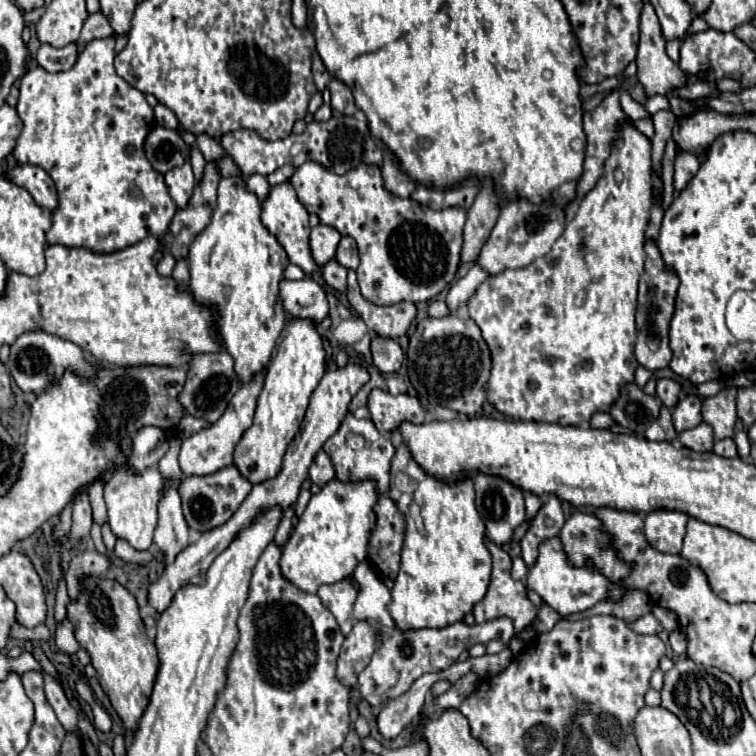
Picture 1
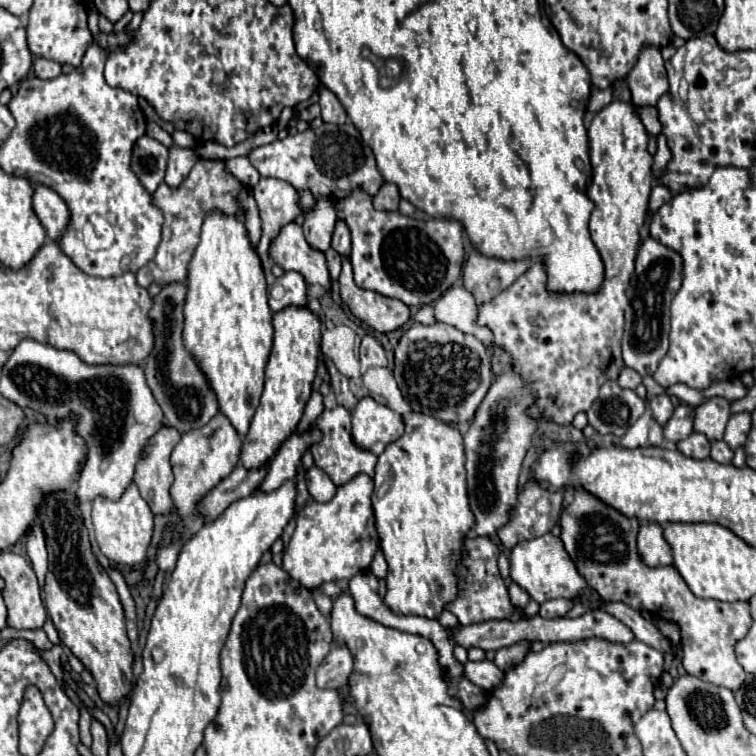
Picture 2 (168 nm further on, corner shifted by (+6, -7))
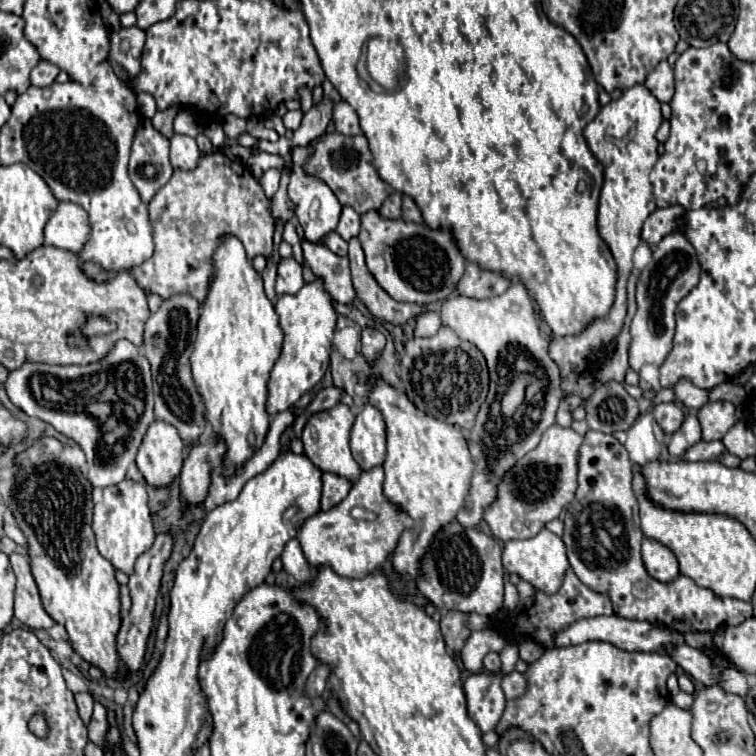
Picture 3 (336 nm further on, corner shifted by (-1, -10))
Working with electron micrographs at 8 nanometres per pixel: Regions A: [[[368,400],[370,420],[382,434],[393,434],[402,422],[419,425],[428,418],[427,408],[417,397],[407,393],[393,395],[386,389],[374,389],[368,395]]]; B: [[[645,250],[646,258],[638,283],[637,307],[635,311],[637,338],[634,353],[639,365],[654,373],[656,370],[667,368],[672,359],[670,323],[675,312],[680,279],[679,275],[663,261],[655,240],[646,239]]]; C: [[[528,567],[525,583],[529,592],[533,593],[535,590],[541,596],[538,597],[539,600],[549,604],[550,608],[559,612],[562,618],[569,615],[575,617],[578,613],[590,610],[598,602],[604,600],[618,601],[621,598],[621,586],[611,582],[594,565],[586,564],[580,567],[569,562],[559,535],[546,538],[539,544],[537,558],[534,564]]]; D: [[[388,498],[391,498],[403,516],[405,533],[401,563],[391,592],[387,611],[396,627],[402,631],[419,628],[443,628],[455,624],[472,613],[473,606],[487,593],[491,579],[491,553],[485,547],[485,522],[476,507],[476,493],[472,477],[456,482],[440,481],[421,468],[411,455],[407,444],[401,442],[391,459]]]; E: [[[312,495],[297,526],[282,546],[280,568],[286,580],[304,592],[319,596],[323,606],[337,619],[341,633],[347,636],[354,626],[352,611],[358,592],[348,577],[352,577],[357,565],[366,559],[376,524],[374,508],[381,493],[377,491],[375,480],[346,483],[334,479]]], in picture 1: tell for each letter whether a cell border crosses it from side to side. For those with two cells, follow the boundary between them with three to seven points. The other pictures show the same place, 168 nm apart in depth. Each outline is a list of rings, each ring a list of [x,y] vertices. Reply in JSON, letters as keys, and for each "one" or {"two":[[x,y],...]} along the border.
{"A":"one","B":"one","C":"one","D":"one","E":{"two":[[347,579],[343,578],[332,583],[324,583],[316,593]]}}

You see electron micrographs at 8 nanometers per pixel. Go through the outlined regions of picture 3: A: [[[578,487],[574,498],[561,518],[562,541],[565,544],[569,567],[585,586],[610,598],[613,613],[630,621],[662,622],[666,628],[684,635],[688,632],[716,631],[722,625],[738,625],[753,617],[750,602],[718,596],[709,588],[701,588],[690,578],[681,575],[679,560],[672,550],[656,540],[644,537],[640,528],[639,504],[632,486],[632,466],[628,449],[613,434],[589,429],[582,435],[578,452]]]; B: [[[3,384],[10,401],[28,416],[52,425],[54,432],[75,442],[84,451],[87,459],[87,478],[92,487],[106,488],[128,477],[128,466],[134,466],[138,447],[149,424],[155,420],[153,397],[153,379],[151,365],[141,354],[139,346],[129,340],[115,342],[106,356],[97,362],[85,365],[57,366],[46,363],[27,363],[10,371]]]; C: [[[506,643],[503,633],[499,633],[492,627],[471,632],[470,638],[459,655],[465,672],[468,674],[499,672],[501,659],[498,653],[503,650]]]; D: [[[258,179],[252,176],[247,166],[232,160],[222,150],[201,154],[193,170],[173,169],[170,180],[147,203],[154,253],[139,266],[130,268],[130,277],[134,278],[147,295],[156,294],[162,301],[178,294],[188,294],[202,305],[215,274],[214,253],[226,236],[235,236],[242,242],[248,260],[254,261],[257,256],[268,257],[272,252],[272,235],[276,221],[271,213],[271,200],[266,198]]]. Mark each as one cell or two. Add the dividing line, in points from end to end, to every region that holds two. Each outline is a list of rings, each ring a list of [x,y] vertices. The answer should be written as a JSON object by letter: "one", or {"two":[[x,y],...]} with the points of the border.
{"A":{"two":[[643,536],[640,541],[640,557],[645,570],[663,582],[670,582],[680,576]]},"B":"one","C":{"two":[[498,652],[490,651],[483,658],[482,668],[484,671]]},"D":"one"}

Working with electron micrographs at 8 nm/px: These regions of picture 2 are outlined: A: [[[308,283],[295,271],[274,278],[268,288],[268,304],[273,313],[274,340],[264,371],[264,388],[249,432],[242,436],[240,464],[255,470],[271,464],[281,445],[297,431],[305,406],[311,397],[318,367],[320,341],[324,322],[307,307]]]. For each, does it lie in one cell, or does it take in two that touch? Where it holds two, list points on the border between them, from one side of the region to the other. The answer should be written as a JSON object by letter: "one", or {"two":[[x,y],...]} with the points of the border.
{"A":{"two":[[306,307],[287,306],[273,314]]}}

